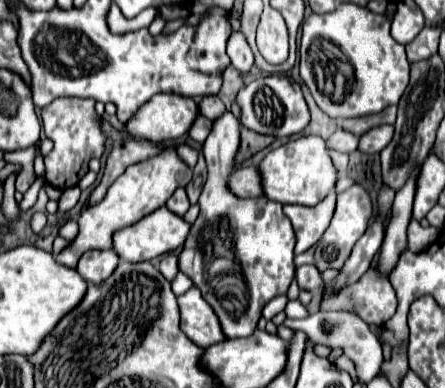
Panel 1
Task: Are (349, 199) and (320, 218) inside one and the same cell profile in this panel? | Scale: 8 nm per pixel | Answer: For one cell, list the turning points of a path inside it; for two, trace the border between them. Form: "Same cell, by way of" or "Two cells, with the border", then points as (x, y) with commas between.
Two cells, with the border (311, 251), (320, 241), (320, 238), (322, 238), (332, 221), (337, 194)

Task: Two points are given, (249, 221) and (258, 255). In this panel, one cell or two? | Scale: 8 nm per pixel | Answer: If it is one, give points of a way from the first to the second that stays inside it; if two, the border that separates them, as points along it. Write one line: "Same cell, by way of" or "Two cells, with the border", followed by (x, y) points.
Same cell, by way of (255, 245)

